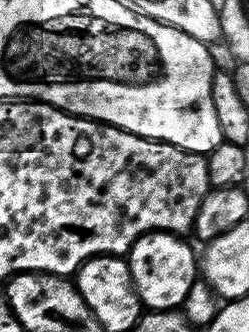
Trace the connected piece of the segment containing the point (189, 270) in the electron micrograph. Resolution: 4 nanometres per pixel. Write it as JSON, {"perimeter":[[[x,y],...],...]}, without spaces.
{"perimeter":[[[151,232],[139,237],[127,253],[133,284],[142,305],[149,310],[177,310],[184,305],[187,290],[199,276],[199,260],[182,237],[167,232]]]}

